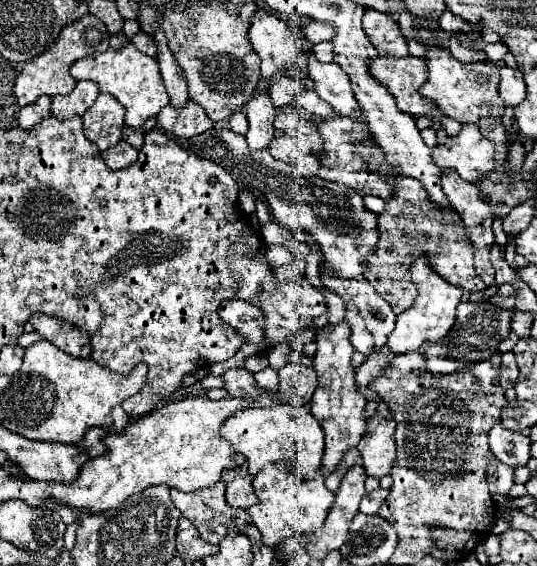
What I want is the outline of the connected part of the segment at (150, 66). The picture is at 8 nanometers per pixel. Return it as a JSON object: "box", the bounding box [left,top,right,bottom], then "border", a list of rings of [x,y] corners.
{"box":[69,32,169,128],"border":[[[123,32],[111,36],[109,48],[105,52],[77,60],[69,68],[69,72],[75,80],[95,82],[99,86],[99,92],[107,92],[117,102],[121,102],[121,106],[125,108],[125,126],[131,128],[141,128],[147,118],[157,116],[159,110],[169,104],[169,96],[165,92],[157,60],[139,52]]]}

